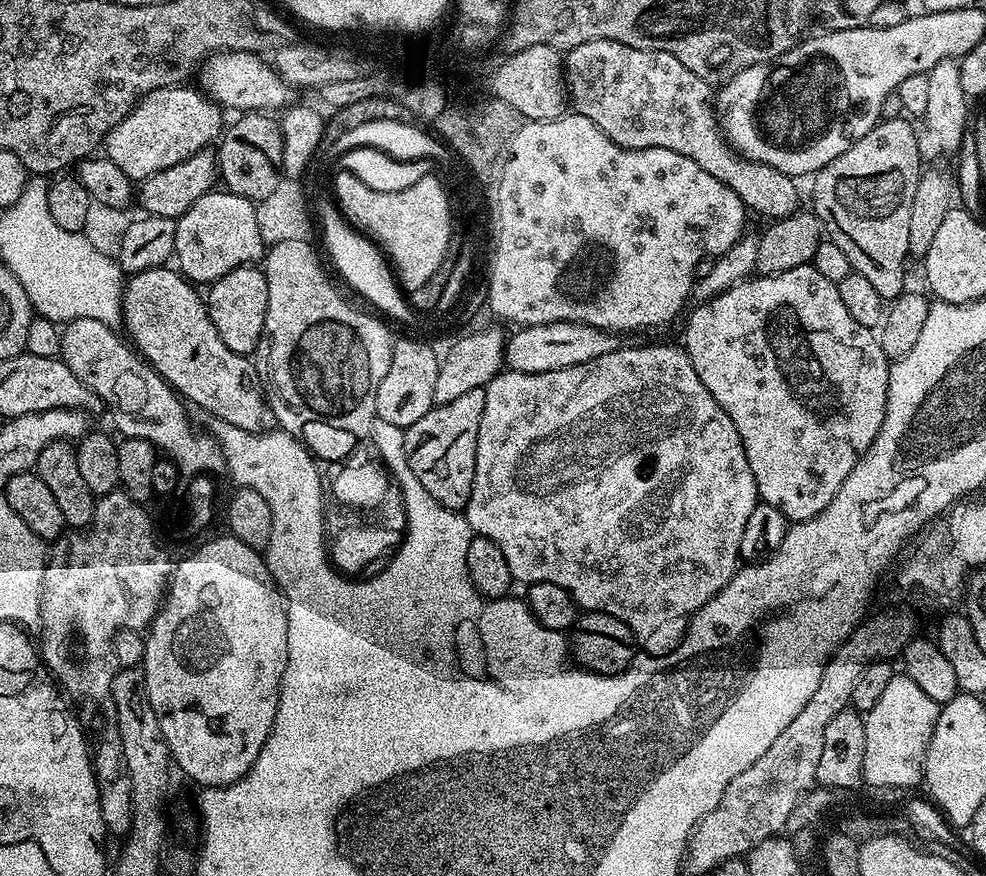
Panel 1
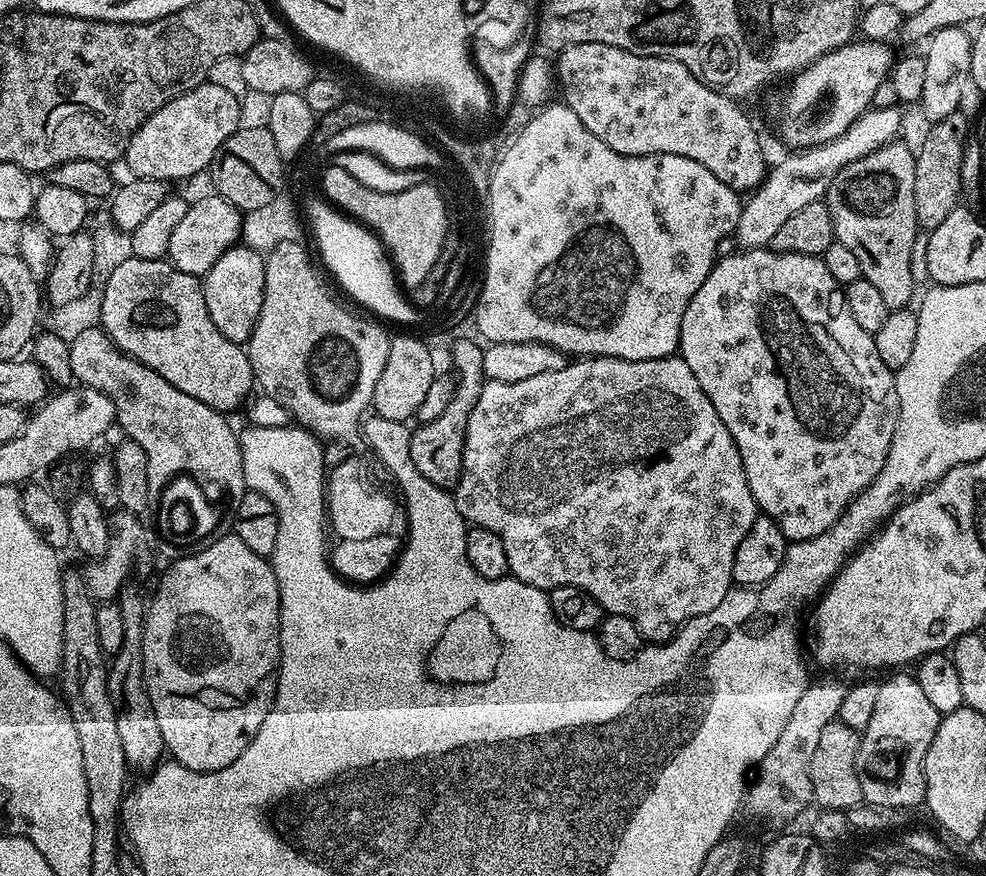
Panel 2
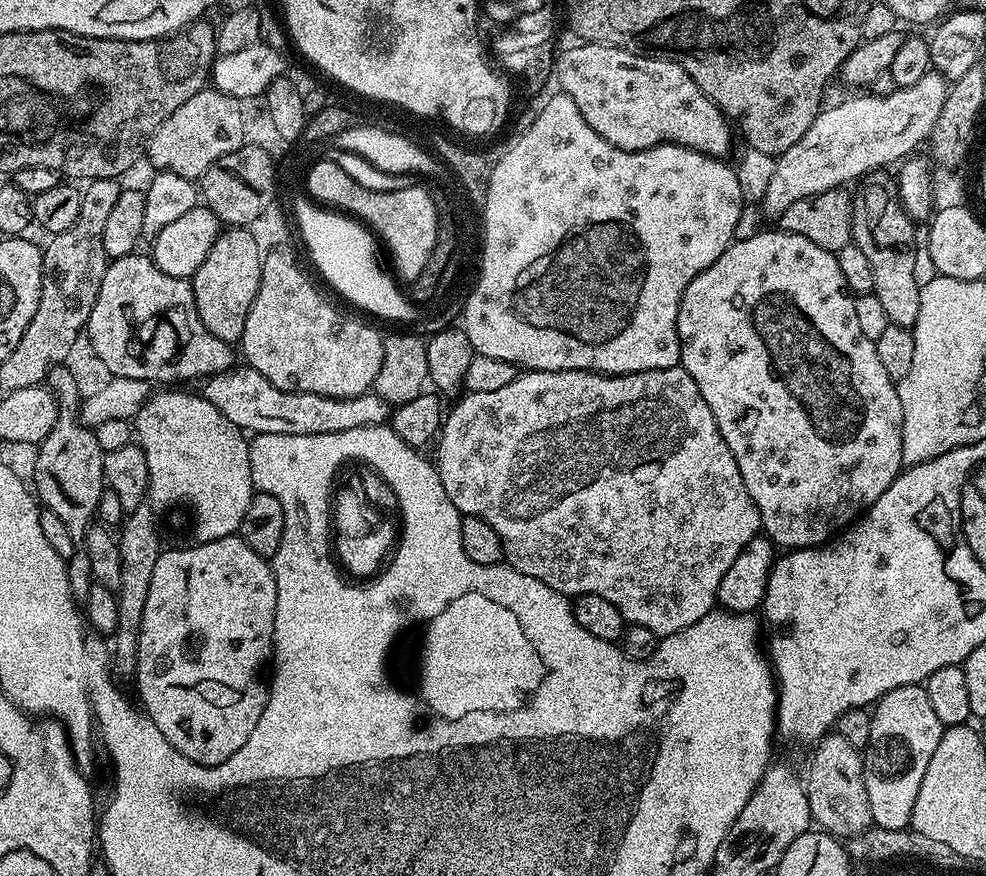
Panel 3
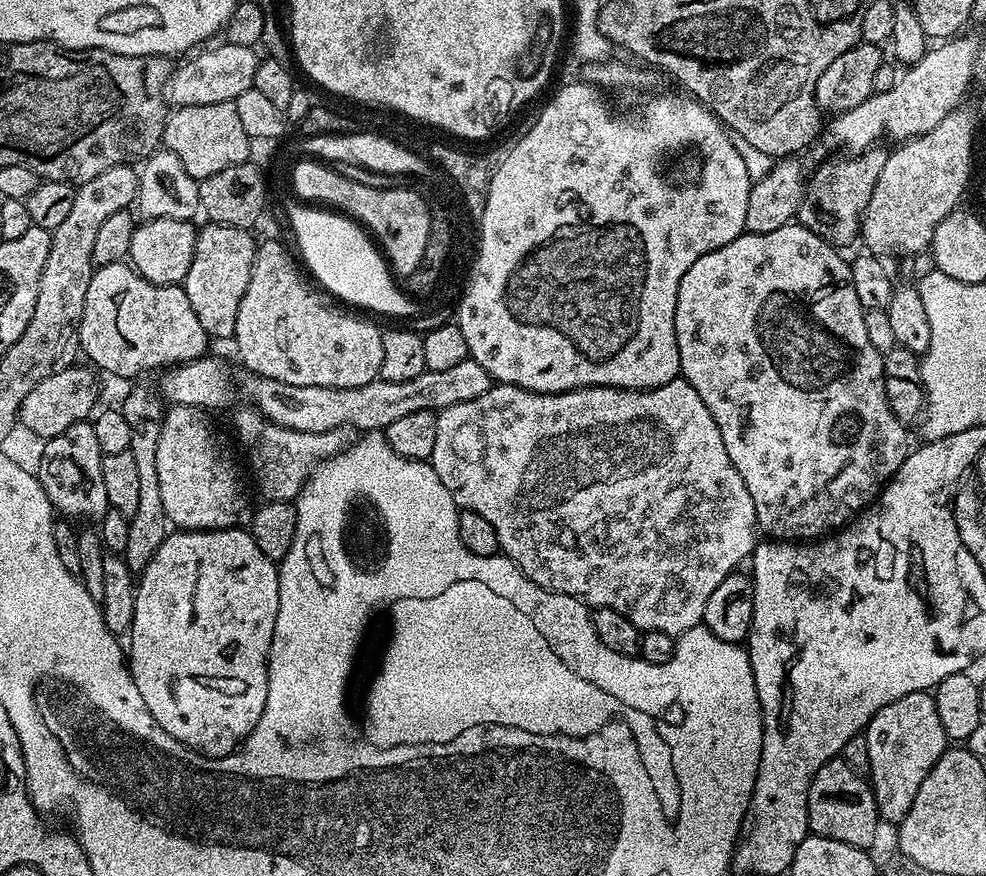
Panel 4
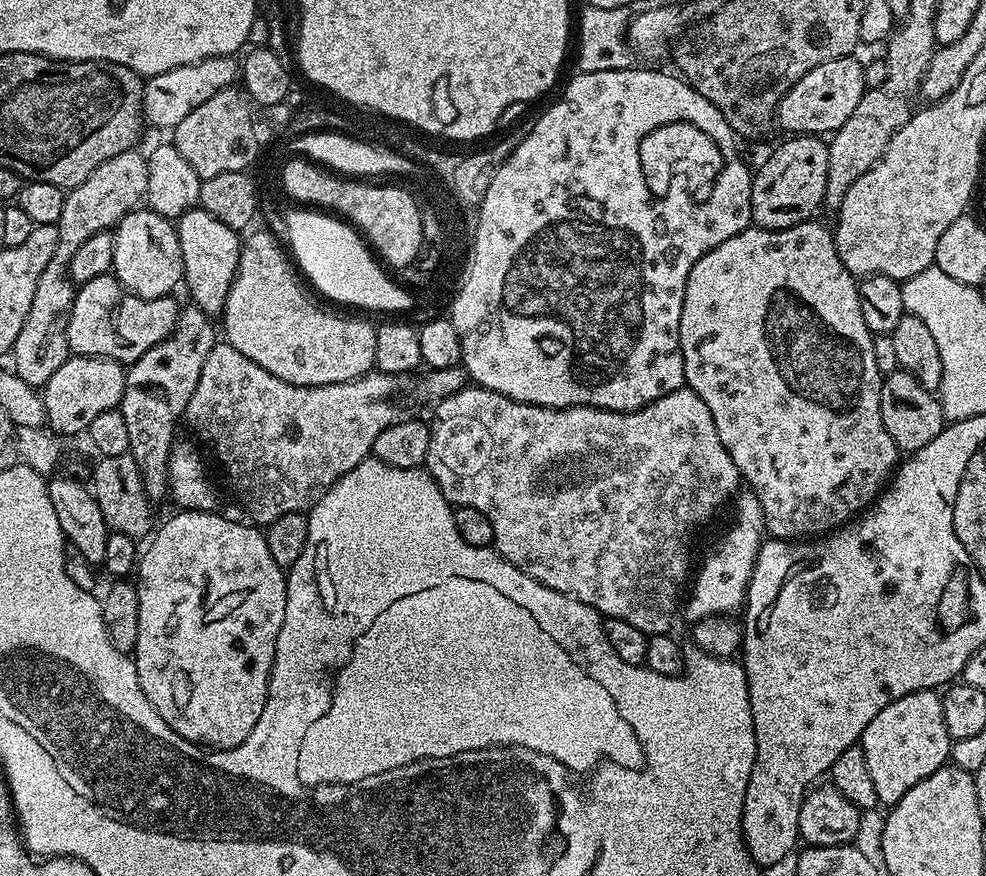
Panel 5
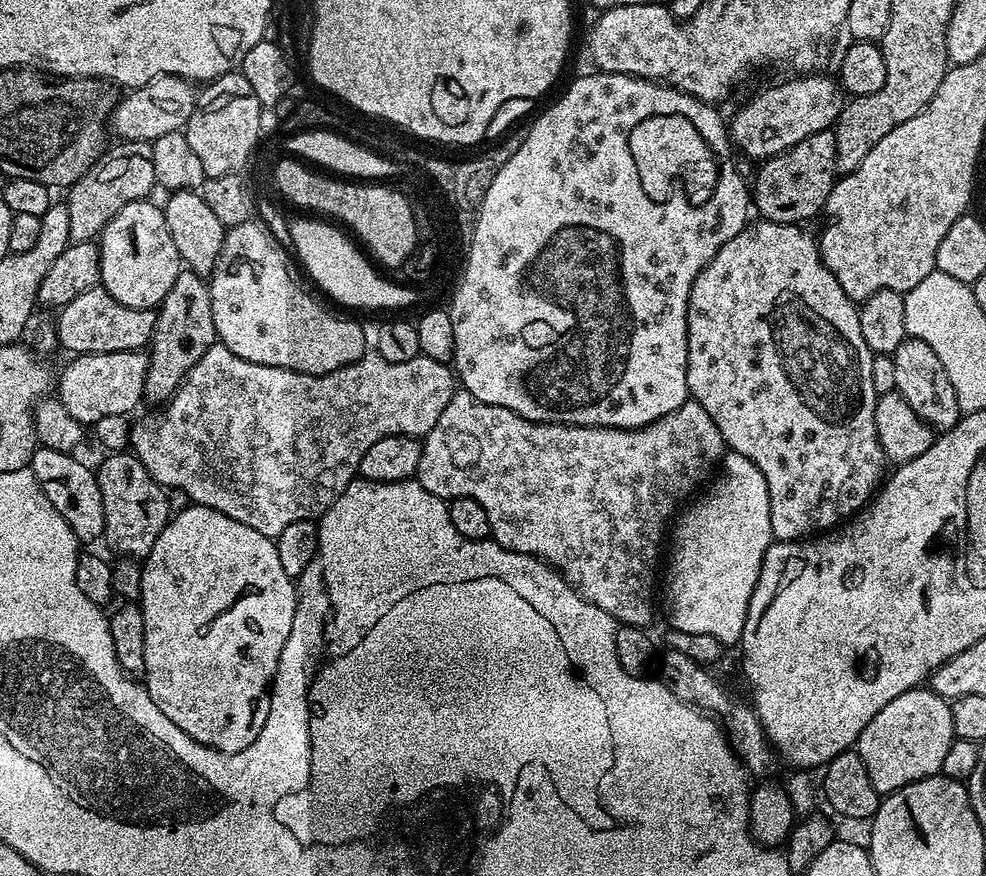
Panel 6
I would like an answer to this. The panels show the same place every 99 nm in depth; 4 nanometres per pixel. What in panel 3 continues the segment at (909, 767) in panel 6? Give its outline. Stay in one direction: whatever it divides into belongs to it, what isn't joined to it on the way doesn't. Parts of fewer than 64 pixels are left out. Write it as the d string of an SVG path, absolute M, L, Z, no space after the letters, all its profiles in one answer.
M923 684L890 690L890 694L876 701L871 713L870 742L862 749L862 755L872 822L878 828L902 830L911 825L926 766L930 766L930 758L934 758L934 750L938 750L945 727L934 715Z

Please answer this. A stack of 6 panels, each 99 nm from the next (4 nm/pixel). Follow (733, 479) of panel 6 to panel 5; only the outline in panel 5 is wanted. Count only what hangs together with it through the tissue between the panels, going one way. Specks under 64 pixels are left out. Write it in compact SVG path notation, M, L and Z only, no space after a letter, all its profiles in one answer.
M750 490L741 491L735 504L736 525L725 534L724 541L705 558L700 573L699 568L695 573L694 583L691 585L692 597L688 600L689 621L695 622L707 616L732 614L745 603L748 583L756 565L758 550L765 539L766 529L762 506L754 493Z

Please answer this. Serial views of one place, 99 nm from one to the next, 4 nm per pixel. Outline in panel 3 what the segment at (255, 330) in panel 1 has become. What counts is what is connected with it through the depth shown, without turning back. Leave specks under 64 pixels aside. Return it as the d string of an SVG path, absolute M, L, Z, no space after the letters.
M244 226L225 227L216 237L214 246L210 246L206 262L202 262L190 277L198 318L202 318L202 326L206 326L214 338L222 338L231 345L240 341L242 330L246 330L246 314L250 314L250 306L254 306L261 278L262 253L249 229Z

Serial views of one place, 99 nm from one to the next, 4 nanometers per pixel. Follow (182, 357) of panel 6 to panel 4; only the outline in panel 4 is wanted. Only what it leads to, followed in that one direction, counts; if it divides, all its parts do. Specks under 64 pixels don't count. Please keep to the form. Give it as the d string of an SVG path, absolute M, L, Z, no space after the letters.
M136 388L122 404L126 423L130 426L130 444L128 451L134 454L134 462L138 469L138 506L134 514L128 517L129 534L127 545L122 553L128 569L134 574L144 571L144 568L154 558L158 546L170 535L170 525L166 518L166 509L162 507L162 493L158 486L158 434L160 424L164 421L166 404L155 391L147 392L144 388Z

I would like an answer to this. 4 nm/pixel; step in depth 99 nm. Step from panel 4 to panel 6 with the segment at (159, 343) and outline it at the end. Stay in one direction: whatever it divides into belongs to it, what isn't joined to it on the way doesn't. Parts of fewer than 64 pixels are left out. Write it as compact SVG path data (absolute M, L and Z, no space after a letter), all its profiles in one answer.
M102 286L86 290L86 294L78 294L74 302L59 309L57 316L60 317L54 320L56 338L61 349L72 352L68 354L138 352L151 341L156 325L153 309L122 306Z

